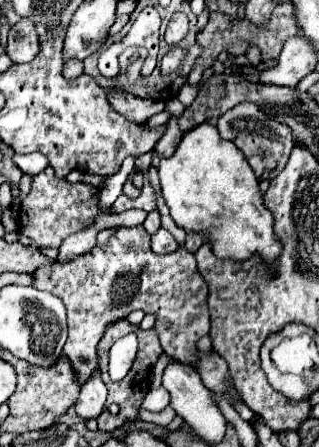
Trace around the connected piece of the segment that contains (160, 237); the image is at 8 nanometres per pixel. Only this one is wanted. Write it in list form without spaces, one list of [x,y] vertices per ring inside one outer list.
[[[160,228],[160,230],[152,236],[152,250],[154,250],[156,254],[170,254],[170,252],[174,252],[176,248],[178,248],[178,244],[176,244],[174,236],[172,236],[168,230]]]

